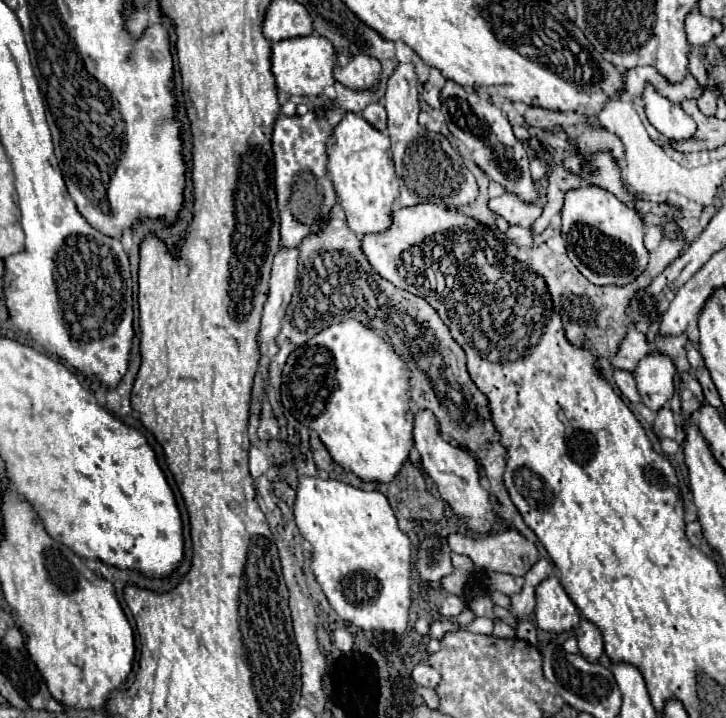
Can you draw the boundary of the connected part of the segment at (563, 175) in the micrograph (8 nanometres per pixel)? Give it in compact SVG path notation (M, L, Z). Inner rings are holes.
M554 160L552 168L550 168L550 172L548 172L548 190L546 190L548 202L546 202L546 206L544 206L544 212L542 212L540 220L538 220L538 224L540 224L540 222L546 222L546 224L548 224L550 218L552 218L556 212L560 212L560 208L562 208L562 204L564 204L564 194L566 194L566 190L578 188L578 186L582 186L582 176L572 174L570 170L566 170L564 164L562 164L562 160Z

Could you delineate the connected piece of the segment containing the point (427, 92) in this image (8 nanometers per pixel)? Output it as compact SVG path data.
M426 82L426 84L424 84L422 98L424 98L432 108L440 108L440 90L438 90L438 88L434 88L430 82Z

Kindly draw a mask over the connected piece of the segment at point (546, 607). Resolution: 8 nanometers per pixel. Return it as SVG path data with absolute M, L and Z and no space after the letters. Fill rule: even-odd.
M548 576L536 586L536 622L542 630L564 632L576 628L580 612L564 592L556 576Z

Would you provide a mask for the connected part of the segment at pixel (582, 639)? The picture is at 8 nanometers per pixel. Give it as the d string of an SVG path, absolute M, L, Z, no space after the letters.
M582 620L580 628L576 630L576 636L578 636L578 650L580 650L580 654L588 662L598 662L600 656L604 654L604 642L602 642L600 630L592 622Z

